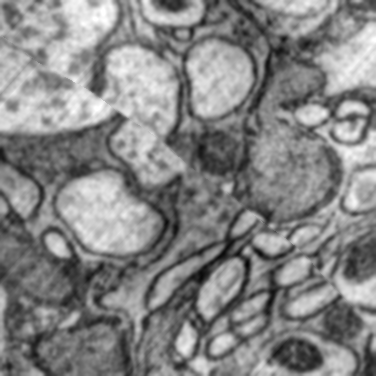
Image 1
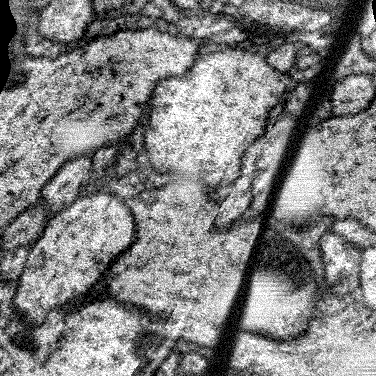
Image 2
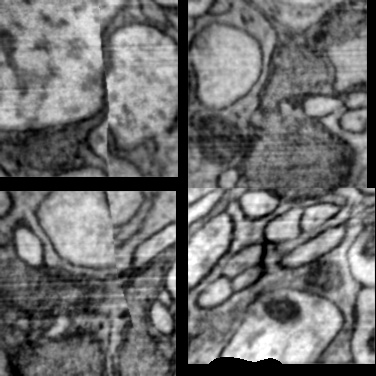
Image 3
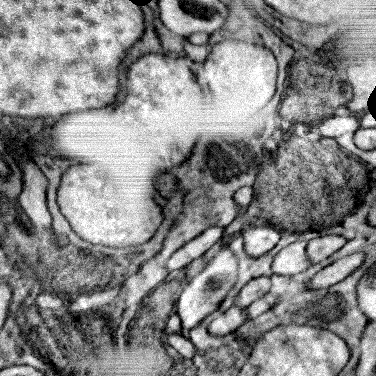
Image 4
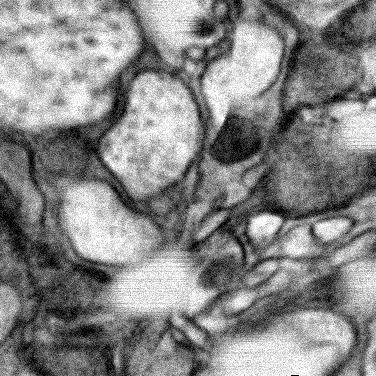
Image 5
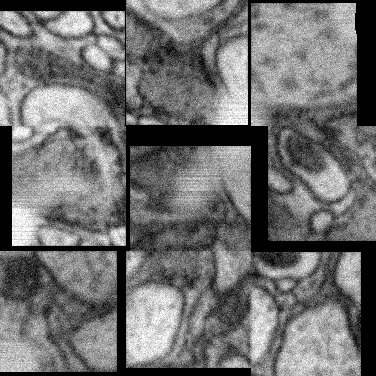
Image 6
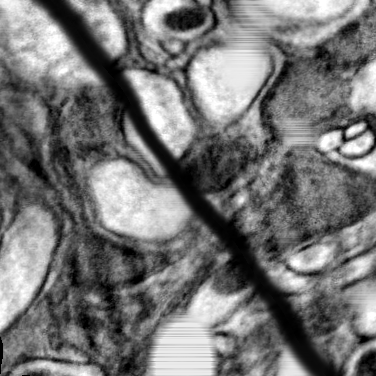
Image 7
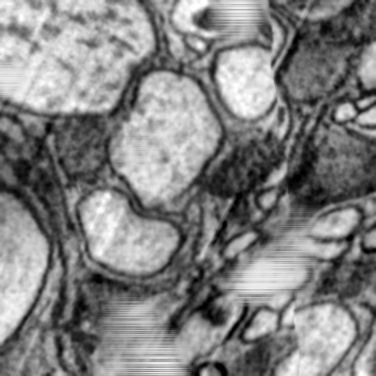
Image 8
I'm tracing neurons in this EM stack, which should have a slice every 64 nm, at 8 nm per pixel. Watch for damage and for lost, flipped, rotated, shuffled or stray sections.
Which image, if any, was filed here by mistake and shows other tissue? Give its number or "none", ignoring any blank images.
2

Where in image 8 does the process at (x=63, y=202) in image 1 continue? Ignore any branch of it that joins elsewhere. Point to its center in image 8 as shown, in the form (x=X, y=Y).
(x=134, y=245)

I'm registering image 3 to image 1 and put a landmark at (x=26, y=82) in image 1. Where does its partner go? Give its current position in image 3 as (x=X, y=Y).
(x=3, y=79)

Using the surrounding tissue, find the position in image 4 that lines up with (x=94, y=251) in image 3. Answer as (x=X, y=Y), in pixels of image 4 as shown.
(x=106, y=229)

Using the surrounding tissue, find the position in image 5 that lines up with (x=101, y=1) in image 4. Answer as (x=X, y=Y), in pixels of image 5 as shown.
(x=97, y=18)

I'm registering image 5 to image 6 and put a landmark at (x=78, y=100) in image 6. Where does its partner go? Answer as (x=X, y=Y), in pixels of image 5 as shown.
(x=300, y=323)

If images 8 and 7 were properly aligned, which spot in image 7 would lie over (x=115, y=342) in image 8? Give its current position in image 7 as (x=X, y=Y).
(x=126, y=315)

